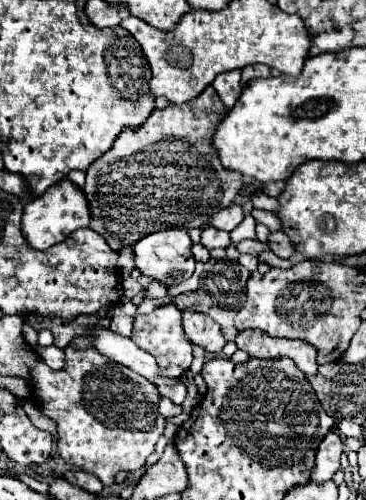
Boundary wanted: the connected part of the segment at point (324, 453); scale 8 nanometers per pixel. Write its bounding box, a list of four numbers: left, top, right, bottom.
[311,431,343,483]

